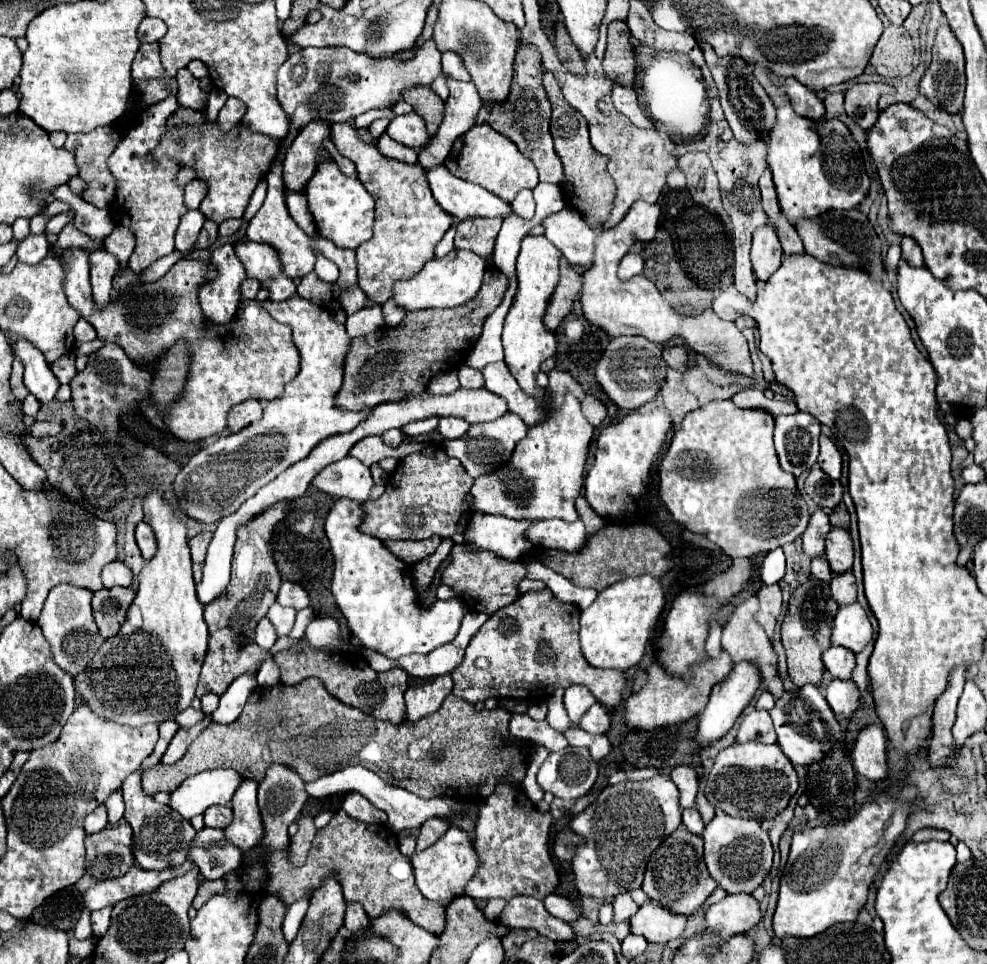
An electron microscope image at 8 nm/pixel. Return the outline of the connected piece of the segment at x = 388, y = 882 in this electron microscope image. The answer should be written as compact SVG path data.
M338 810L334 820L326 828L316 832L306 864L302 868L294 868L288 862L286 850L264 854L262 860L266 862L270 872L266 890L280 896L280 900L284 900L288 906L304 896L310 898L328 876L334 876L342 886L344 900L348 904L362 904L370 918L378 918L386 910L396 908L436 936L440 936L446 928L446 908L434 904L432 900L428 902L422 892L418 892L410 858L400 854L396 834L390 832L384 824L362 824L360 820L350 820L346 812Z

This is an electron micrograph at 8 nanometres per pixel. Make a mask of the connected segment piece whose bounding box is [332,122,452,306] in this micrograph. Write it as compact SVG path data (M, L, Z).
M332 124L332 142L338 152L356 164L358 180L376 202L374 236L360 244L356 250L358 286L376 304L384 304L392 292L394 282L408 280L420 272L420 268L434 258L434 248L446 230L452 226L452 218L440 210L434 200L426 170L420 164L404 164L380 154L372 144L362 142L350 124Z

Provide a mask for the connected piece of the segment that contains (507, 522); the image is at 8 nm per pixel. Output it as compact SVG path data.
M472 514L464 538L480 550L490 550L506 560L518 560L524 552L528 552L528 538L524 530L528 530L530 524L532 520Z

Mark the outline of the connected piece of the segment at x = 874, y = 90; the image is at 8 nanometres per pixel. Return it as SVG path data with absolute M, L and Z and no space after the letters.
M854 84L852 88L848 88L846 92L846 114L862 128L868 130L876 124L878 120L878 98L882 94L894 94L894 88L888 84Z

